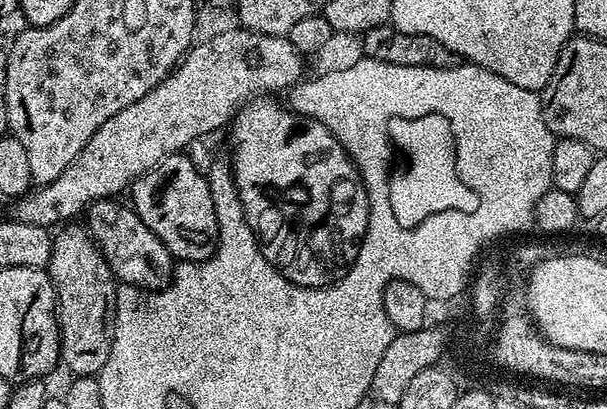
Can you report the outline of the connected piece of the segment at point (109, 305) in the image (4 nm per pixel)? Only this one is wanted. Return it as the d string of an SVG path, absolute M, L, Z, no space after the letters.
M65 225L53 235L53 248L51 249L51 257L47 268L49 279L53 283L54 289L57 290L57 328L61 330L61 357L60 362L65 363L65 367L69 371L73 371L74 376L91 375L100 376L103 365L107 365L107 357L111 353L111 345L113 344L113 326L115 325L115 309L117 308L117 289L119 281L111 273L111 269L107 265L107 261L103 257L103 253L95 245L95 241L89 236L89 232L81 225Z

